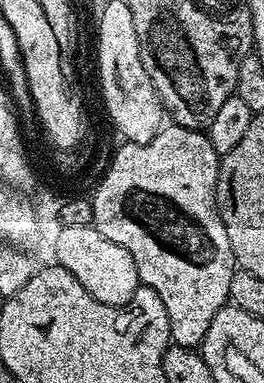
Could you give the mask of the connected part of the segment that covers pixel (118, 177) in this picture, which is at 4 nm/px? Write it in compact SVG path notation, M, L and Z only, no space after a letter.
M175 125L165 126L155 135L148 145L139 147L124 147L120 151L120 159L107 164L106 170L96 183L91 192L92 201L92 226L102 233L109 241L114 241L114 245L122 245L130 257L134 257L134 265L138 265L138 277L143 286L154 289L158 297L162 297L162 305L166 309L166 317L170 321L171 342L177 347L199 348L206 337L206 329L210 329L210 321L214 321L214 313L222 309L228 302L230 293L230 277L234 277L237 271L236 258L230 249L230 237L226 237L226 229L222 225L222 217L216 208L216 182L220 172L221 156L217 155L214 145L210 145L207 134L203 130L191 127L178 127Z

